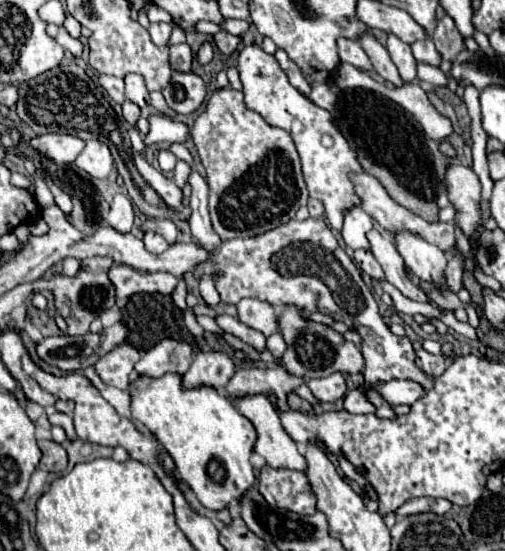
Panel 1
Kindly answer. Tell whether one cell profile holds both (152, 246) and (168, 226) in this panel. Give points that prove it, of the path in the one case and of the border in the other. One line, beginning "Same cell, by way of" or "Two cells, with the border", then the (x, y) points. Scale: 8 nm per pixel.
Two cells, with the border (141, 233), (146, 231), (153, 231), (154, 233), (161, 235), (169, 243), (169, 245)

